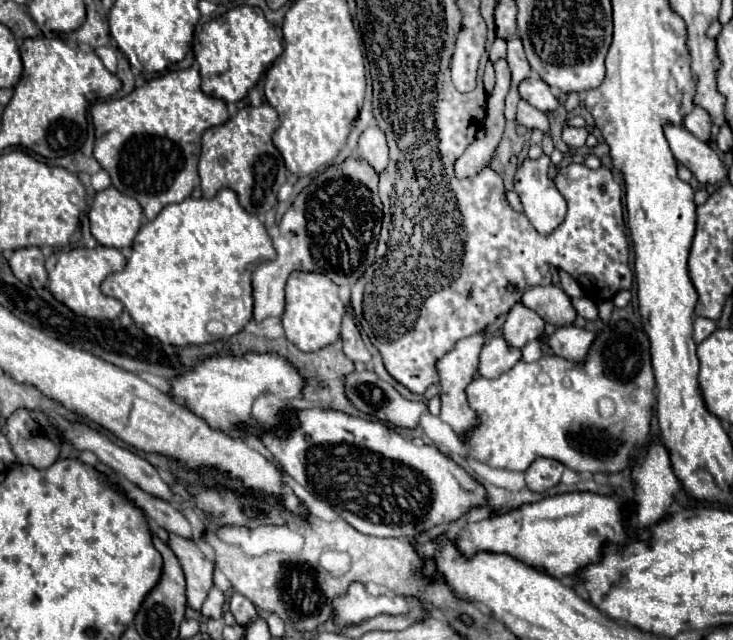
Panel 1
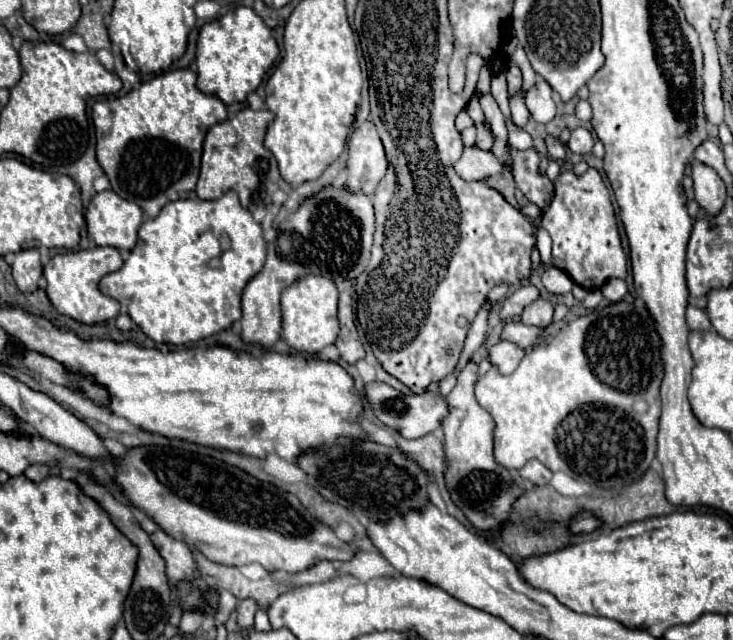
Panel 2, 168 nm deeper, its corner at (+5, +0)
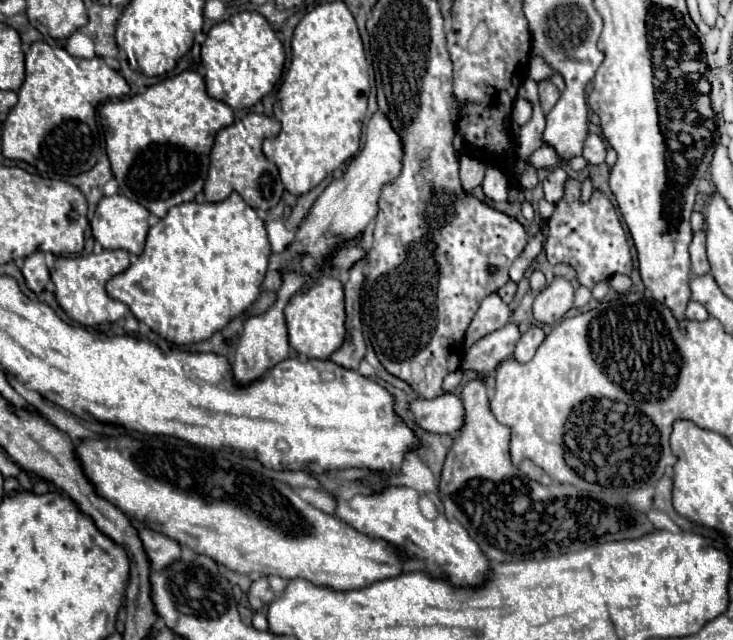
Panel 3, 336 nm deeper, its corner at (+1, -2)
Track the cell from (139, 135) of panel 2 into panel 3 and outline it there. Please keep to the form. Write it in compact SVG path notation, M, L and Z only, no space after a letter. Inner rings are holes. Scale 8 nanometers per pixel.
M184 70L172 78L166 78L132 98L106 102L98 114L102 126L108 132L106 154L112 172L118 180L120 192L126 198L148 208L158 218L164 218L172 206L194 200L194 196L202 190L208 172L208 156L214 144L214 136L220 128L226 128L234 122L232 108L216 98L210 98L204 88L204 78L194 70Z

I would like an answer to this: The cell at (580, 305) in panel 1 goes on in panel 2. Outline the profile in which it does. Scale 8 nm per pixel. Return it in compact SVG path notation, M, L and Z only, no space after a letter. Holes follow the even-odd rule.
M550 266L548 270L544 270L544 274L542 274L542 284L544 284L544 288L546 288L548 292L552 292L552 294L566 294L566 292L570 292L572 286L574 286L574 282L566 276L566 272L562 272L562 270L554 268L554 266Z

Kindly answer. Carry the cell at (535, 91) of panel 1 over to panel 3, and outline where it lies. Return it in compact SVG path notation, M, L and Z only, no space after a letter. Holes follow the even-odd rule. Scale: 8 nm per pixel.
M538 82L538 92L540 92L540 106L542 106L544 114L548 114L548 112L554 108L554 104L558 102L560 92L558 92L558 88L556 88L554 84L550 84L550 82Z

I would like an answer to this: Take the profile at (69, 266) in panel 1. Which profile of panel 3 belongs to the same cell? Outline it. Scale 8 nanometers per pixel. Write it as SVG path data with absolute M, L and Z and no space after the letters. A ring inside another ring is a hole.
M104 250L100 254L86 254L86 256L60 256L56 258L56 266L52 272L52 282L56 286L56 300L62 306L62 310L68 314L70 320L82 324L82 326L98 326L104 322L116 322L128 314L128 306L112 300L104 284L124 272L128 268L128 252L124 250Z

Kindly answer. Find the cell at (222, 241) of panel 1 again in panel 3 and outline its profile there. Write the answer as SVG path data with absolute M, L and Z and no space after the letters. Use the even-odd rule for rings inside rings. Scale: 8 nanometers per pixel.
M232 192L232 196L222 202L184 202L170 208L168 214L148 230L144 252L128 270L106 282L106 292L110 298L124 302L140 322L168 342L178 346L194 344L224 330L228 322L240 318L248 306L256 302L268 270L270 254L272 250L264 222L258 218L254 208L244 204L238 192Z

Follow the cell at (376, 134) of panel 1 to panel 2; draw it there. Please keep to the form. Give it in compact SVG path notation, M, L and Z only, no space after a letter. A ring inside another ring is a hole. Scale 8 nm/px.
M372 122L358 126L348 142L348 178L344 182L346 190L374 194L378 182L388 170L388 160L384 154L382 140Z

